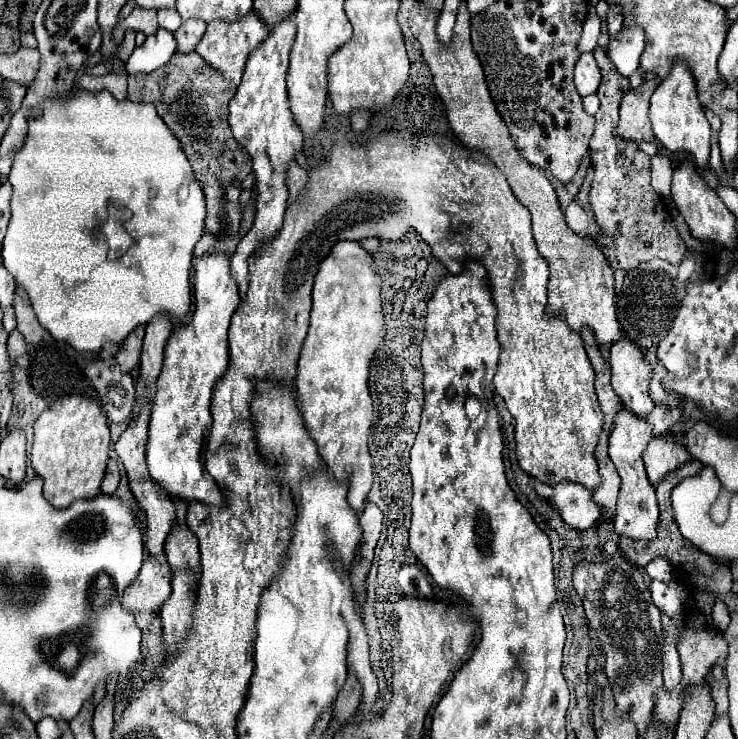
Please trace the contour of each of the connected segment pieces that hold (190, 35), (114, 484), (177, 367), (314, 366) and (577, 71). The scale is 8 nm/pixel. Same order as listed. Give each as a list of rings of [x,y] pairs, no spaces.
[[[184,20],[182,26],[174,32],[174,38],[178,42],[180,52],[192,52],[196,44],[200,42],[202,34],[206,30],[206,22],[202,20]]]
[[[110,460],[100,490],[104,494],[114,494],[114,490],[118,488],[118,482],[120,482],[120,472],[118,472],[118,466],[116,466],[116,460]]]
[[[204,254],[194,264],[194,314],[190,322],[178,324],[164,348],[162,372],[156,382],[152,420],[148,426],[148,442],[146,442],[146,464],[150,476],[156,484],[160,484],[170,496],[182,496],[184,500],[200,500],[204,504],[222,504],[222,492],[218,490],[214,478],[206,472],[204,466],[204,448],[208,444],[212,414],[210,414],[210,396],[214,382],[228,368],[228,326],[230,318],[240,304],[238,282],[230,276],[230,256],[226,254]]]
[[[338,242],[318,268],[314,288],[312,288],[310,328],[298,360],[296,392],[298,392],[298,408],[302,412],[304,424],[310,436],[316,440],[318,452],[326,462],[326,466],[330,466],[332,474],[338,480],[350,480],[348,504],[358,512],[362,510],[374,482],[374,464],[368,448],[374,408],[372,408],[368,378],[370,378],[372,360],[376,358],[376,352],[382,350],[384,336],[386,336],[386,322],[384,322],[380,297],[381,286],[382,278],[376,272],[376,262],[372,262],[370,252],[364,250],[358,242]]]
[[[586,52],[580,56],[574,68],[574,84],[580,96],[590,96],[596,94],[598,84],[600,84],[600,68],[596,66],[596,60],[592,52]]]

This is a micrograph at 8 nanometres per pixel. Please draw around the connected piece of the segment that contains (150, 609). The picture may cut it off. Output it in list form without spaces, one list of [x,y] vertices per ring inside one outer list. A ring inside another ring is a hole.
[[[148,556],[142,562],[138,578],[134,580],[134,584],[130,584],[130,588],[126,588],[122,596],[122,606],[134,614],[136,623],[142,631],[141,651],[142,646],[162,646],[164,648],[160,610],[164,600],[170,596],[170,592],[172,592],[172,568],[168,566],[168,562],[158,560],[158,556]]]

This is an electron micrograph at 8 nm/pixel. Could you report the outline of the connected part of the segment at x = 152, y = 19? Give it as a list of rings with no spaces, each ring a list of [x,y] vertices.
[[[134,8],[130,12],[128,18],[123,19],[113,30],[113,39],[116,44],[121,44],[121,35],[127,30],[132,29],[136,32],[144,32],[154,34],[158,30],[158,22],[156,22],[156,10],[146,10],[146,8]]]

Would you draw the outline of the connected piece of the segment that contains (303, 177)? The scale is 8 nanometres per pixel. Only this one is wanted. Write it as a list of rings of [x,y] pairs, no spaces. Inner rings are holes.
[[[292,160],[290,168],[286,172],[286,182],[288,182],[286,184],[288,186],[288,202],[294,202],[298,198],[298,194],[300,194],[300,190],[308,182],[308,172],[296,160]]]

